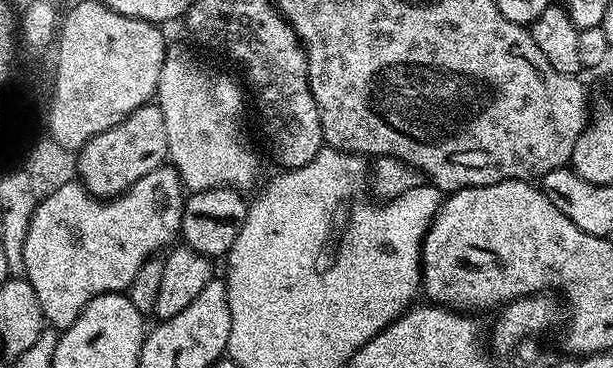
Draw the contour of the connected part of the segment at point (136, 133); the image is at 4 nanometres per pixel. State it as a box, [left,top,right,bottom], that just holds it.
[77,103,168,199]

